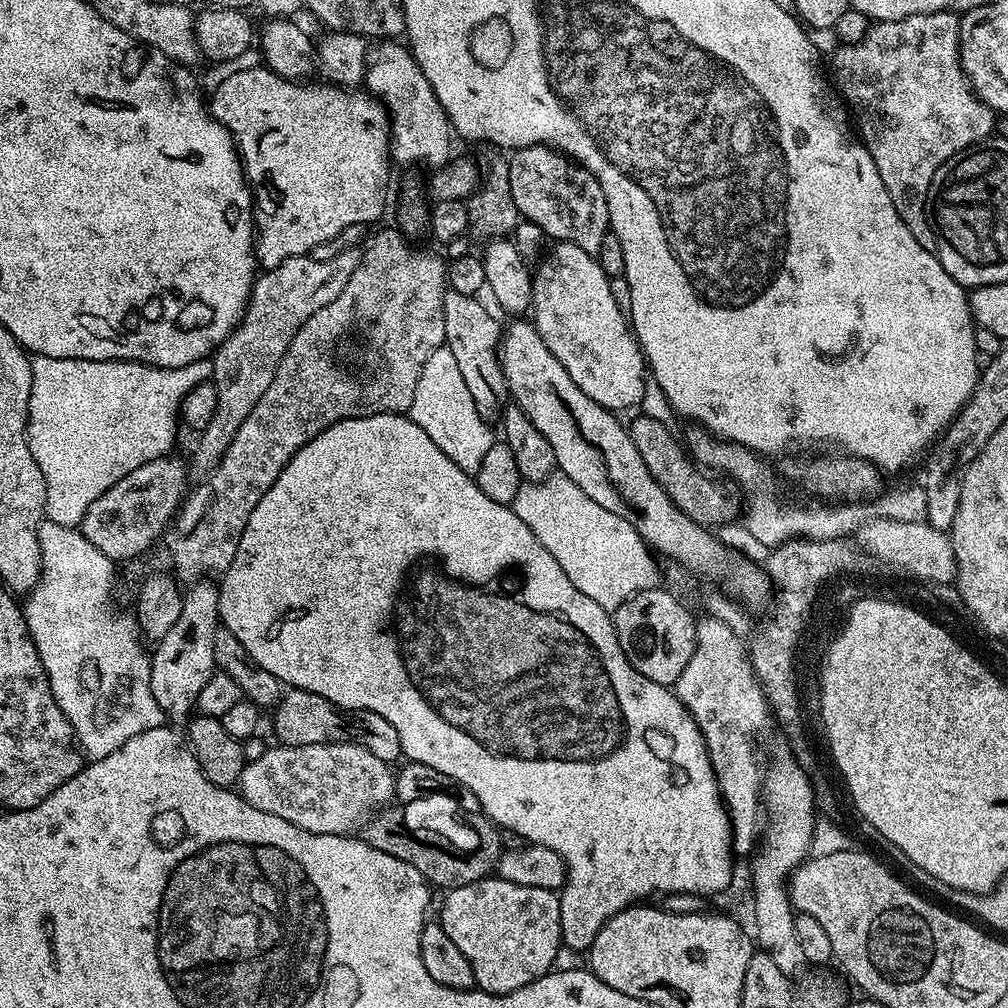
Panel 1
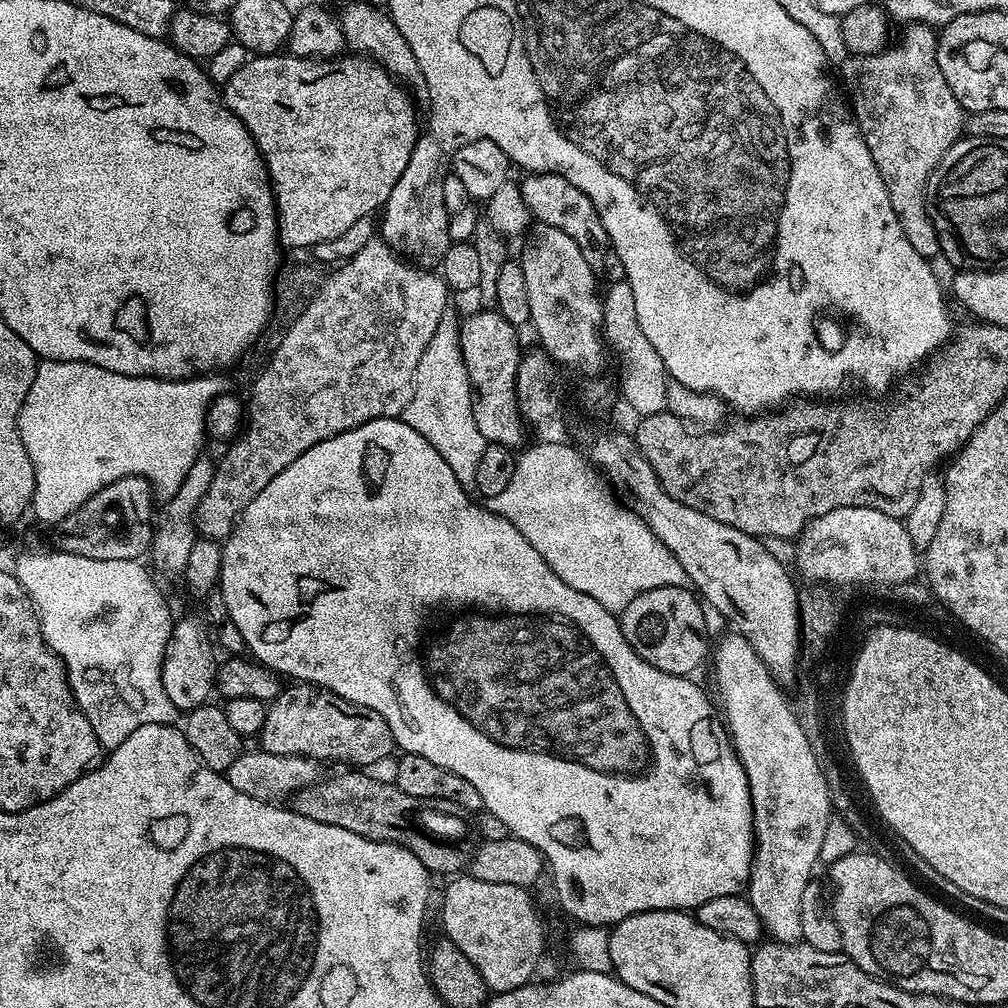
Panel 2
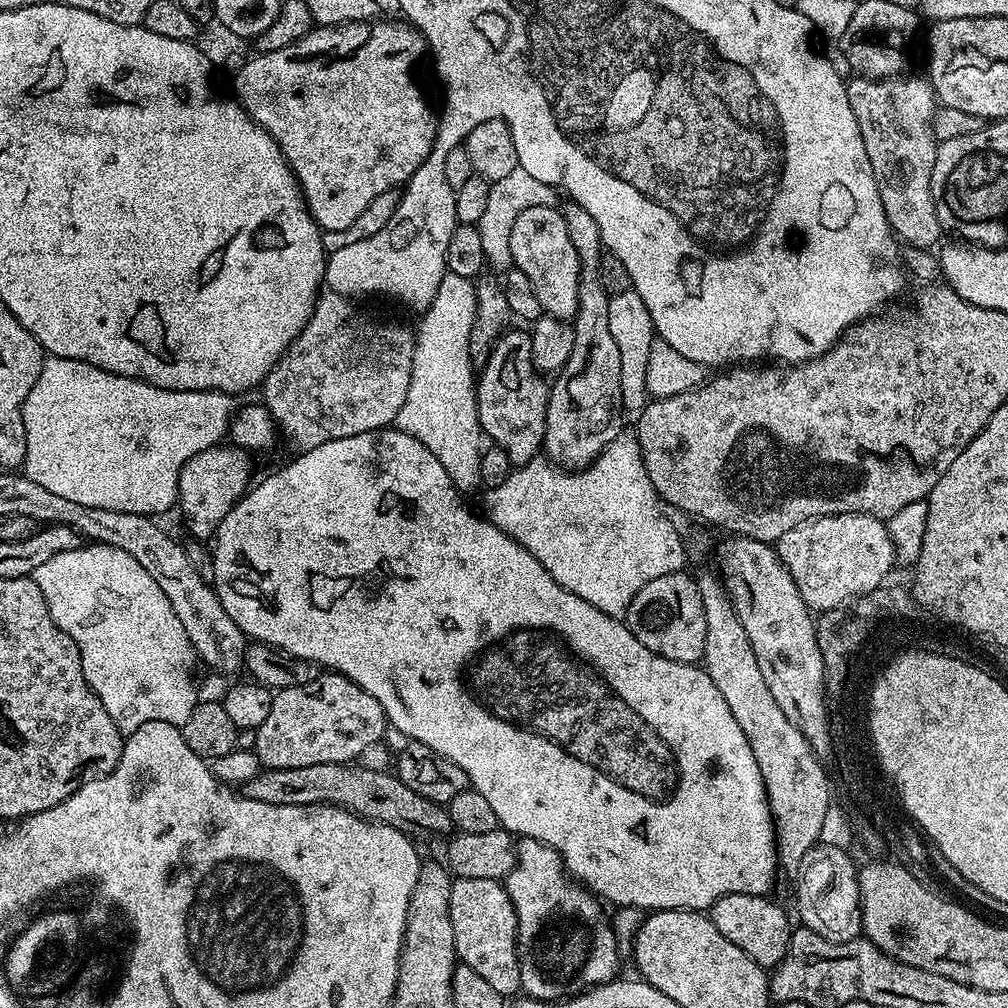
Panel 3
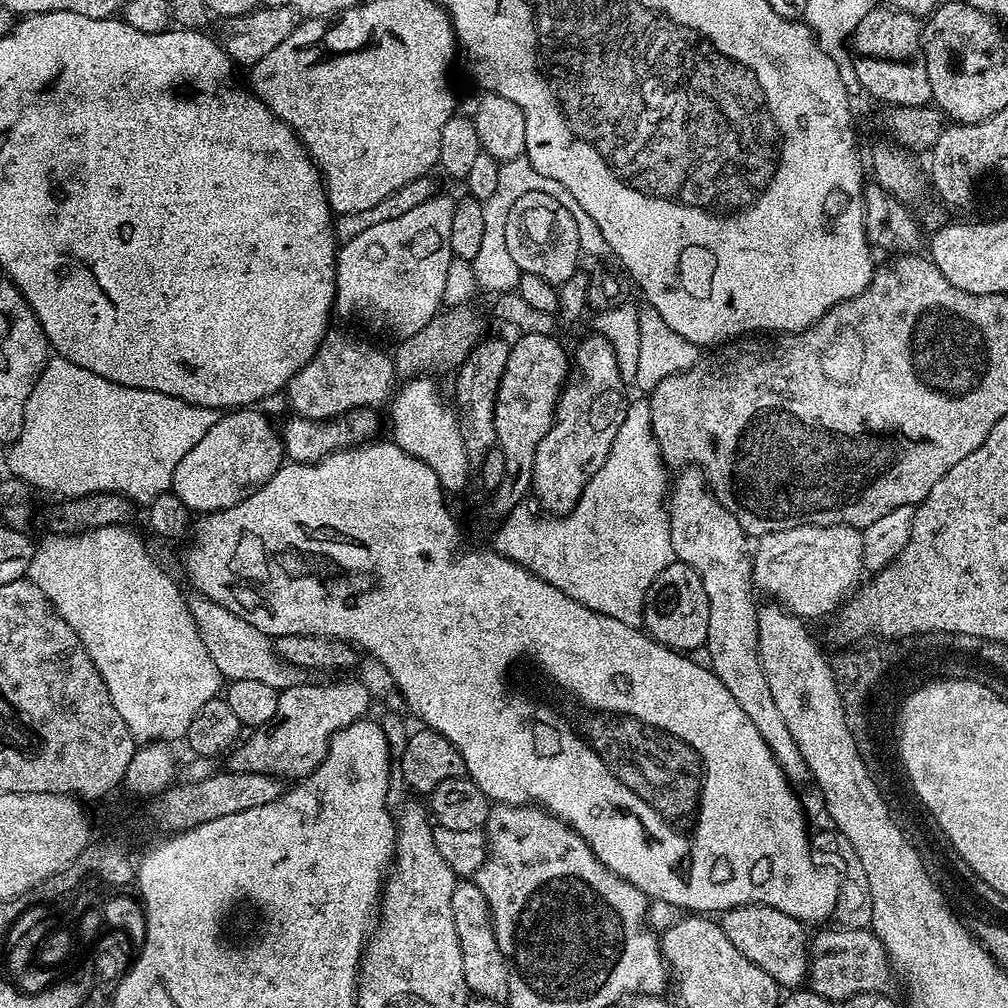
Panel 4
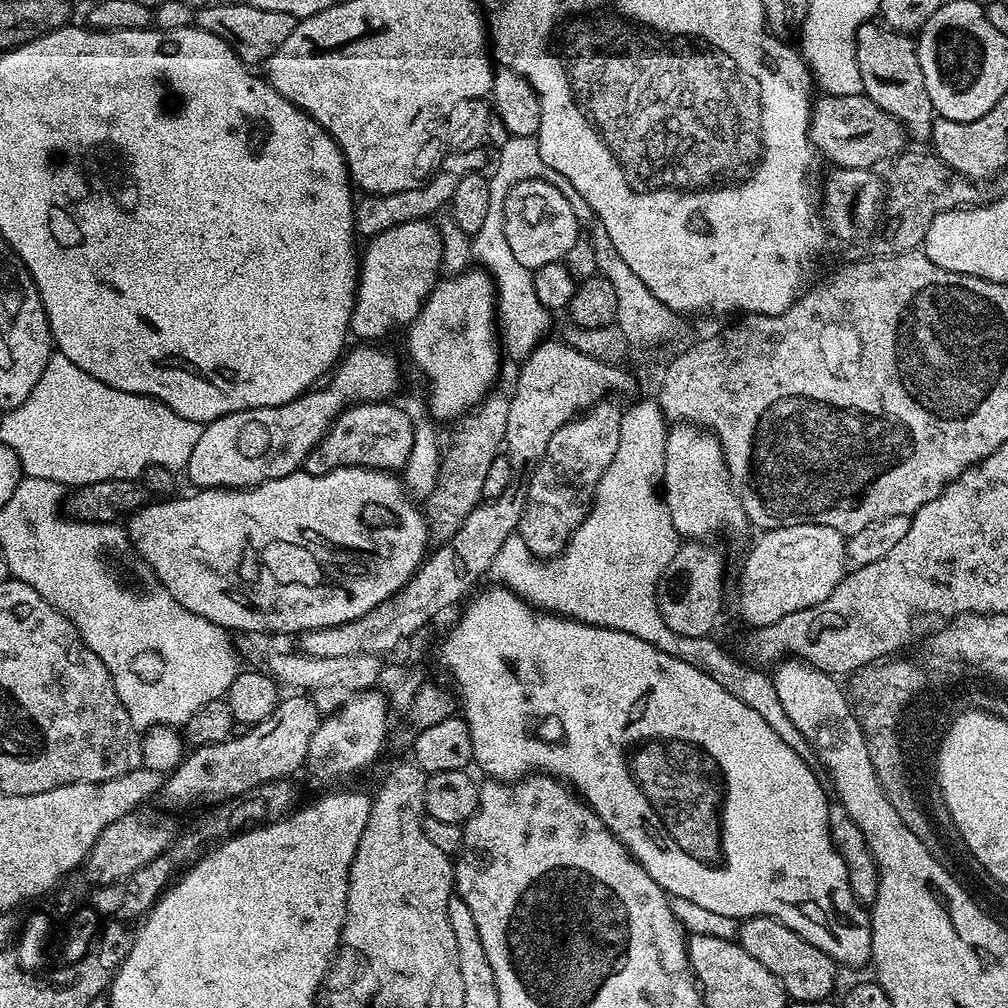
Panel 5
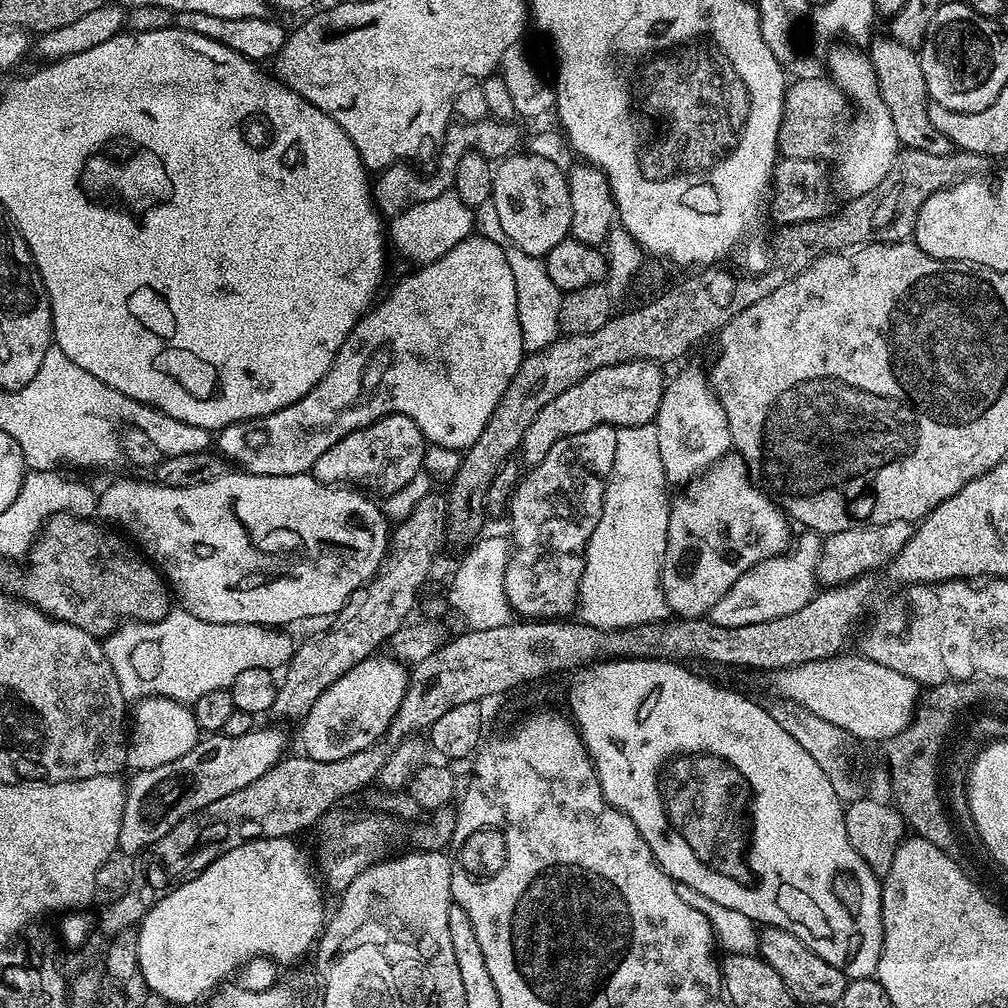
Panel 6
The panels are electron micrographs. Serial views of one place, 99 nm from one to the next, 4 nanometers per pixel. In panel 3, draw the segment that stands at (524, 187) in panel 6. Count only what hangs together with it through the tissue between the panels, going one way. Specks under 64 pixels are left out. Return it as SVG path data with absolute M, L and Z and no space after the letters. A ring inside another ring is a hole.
M538 205L522 210L510 231L510 254L514 267L530 278L544 313L561 322L571 321L578 307L580 263L578 250L566 231L561 209L553 205Z

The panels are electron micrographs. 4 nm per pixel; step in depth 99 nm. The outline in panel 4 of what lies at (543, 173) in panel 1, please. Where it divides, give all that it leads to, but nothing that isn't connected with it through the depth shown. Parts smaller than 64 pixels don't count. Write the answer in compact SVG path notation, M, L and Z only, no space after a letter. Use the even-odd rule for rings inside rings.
M591 334L574 352L574 372L576 376L565 383L559 400L556 401L556 414L538 450L534 454L531 491L540 499L545 513L560 518L572 512L586 490L590 478L602 470L602 462L618 438L618 430L626 418L630 403L629 385L619 372L618 359L614 347L605 335Z

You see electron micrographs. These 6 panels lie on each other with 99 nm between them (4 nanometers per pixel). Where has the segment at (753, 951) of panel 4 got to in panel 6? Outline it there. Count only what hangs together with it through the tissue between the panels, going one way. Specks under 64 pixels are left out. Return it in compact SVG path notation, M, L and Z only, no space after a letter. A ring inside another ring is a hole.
M765 927L759 933L758 955L767 964L774 966L778 978L782 978L782 982L786 982L786 990L790 990L790 994L801 1005L839 1005L848 985L848 977L843 976L834 966L830 966L830 962L826 962L826 958L818 958L818 954L814 954L814 950L810 950L810 946L806 946L806 942L794 938L794 934L781 928Z

